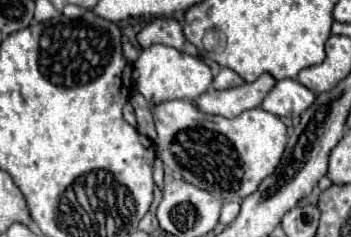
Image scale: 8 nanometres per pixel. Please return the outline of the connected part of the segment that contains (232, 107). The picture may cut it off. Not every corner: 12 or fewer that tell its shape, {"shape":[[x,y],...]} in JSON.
{"shape":[[276,81],[208,91],[194,99],[206,115],[236,117],[258,107]]}

